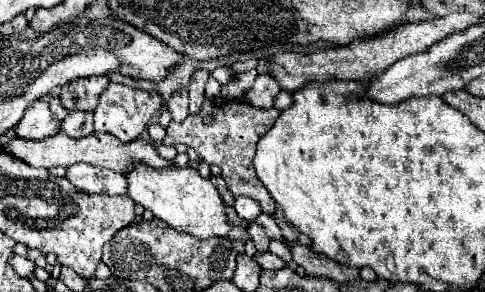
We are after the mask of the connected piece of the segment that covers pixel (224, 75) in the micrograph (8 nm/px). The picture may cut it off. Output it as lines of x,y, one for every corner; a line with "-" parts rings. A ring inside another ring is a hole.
217,68
217,70
213,70
211,76
221,84
229,84
229,82
233,82
237,78
237,72
231,70
231,68

